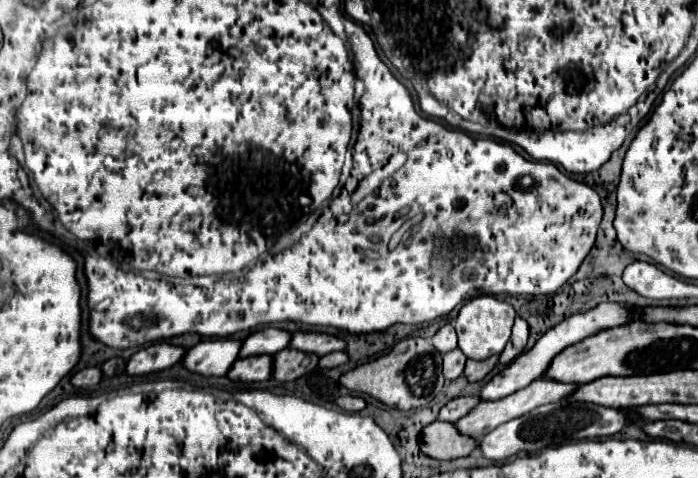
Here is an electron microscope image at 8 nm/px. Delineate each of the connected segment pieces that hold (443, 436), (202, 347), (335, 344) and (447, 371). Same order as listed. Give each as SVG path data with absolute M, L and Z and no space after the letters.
M434 421L422 431L422 451L434 459L466 457L476 449L476 439L462 435L454 423Z
M216 339L204 341L188 349L184 357L184 367L200 375L226 375L232 363L238 359L240 341L236 339Z
M296 331L290 347L306 351L306 353L316 353L316 355L326 355L332 351L340 351L346 349L346 341L334 335L326 335L326 333L314 333L314 331Z
M460 349L448 351L444 355L444 377L446 379L458 379L464 371L464 363L466 363L466 355Z

